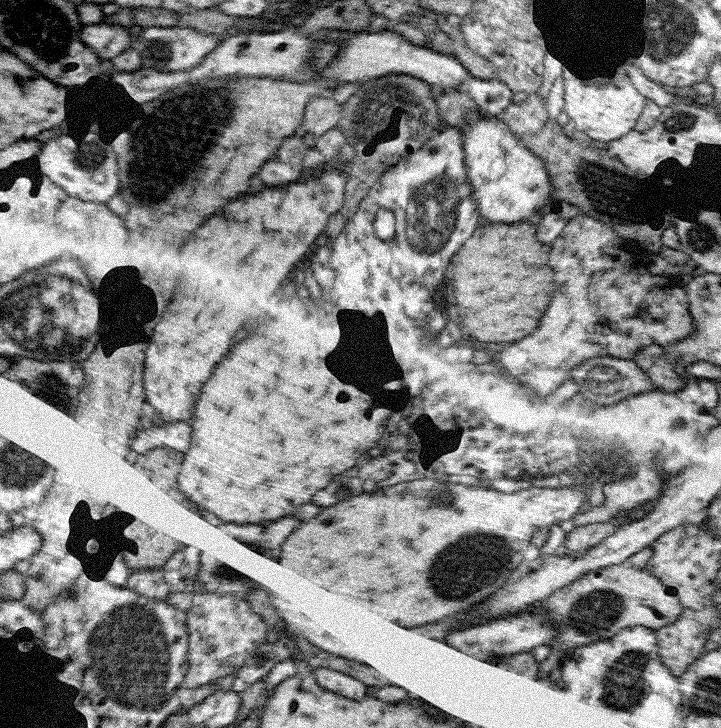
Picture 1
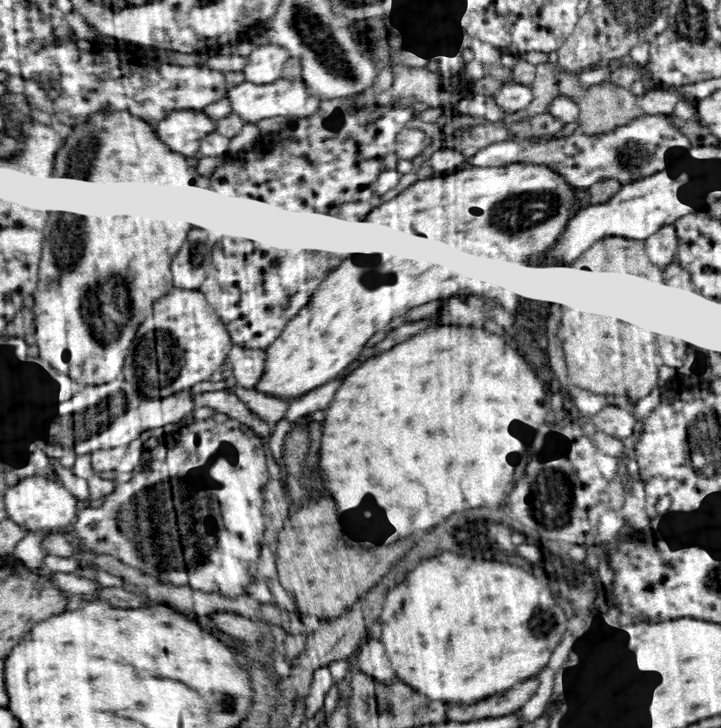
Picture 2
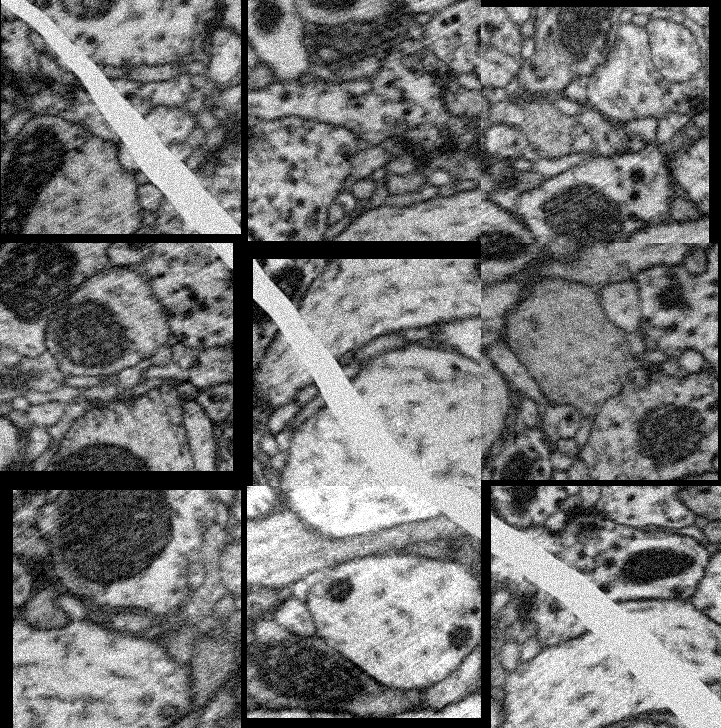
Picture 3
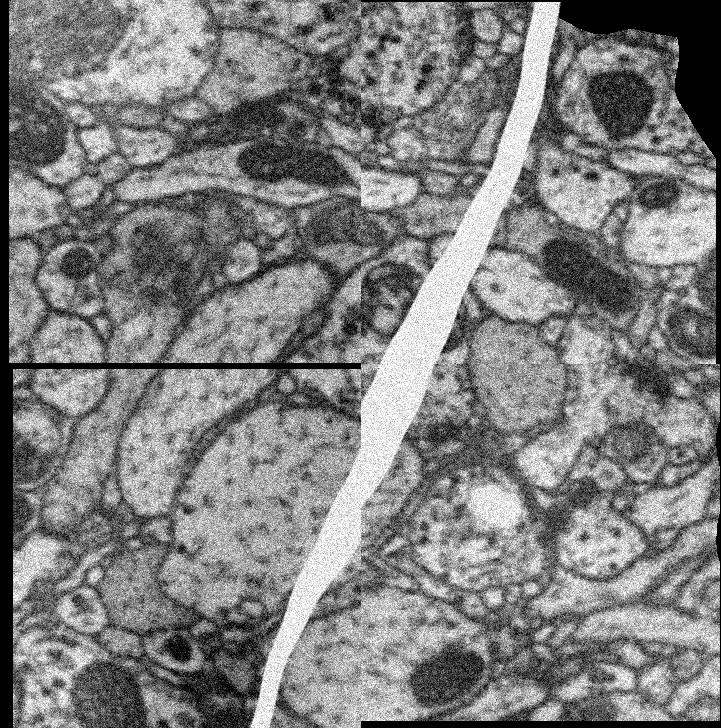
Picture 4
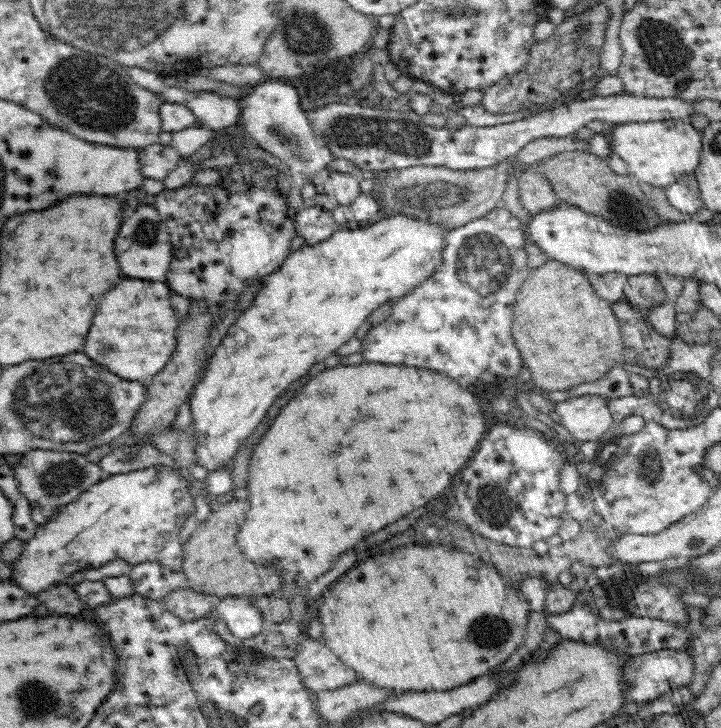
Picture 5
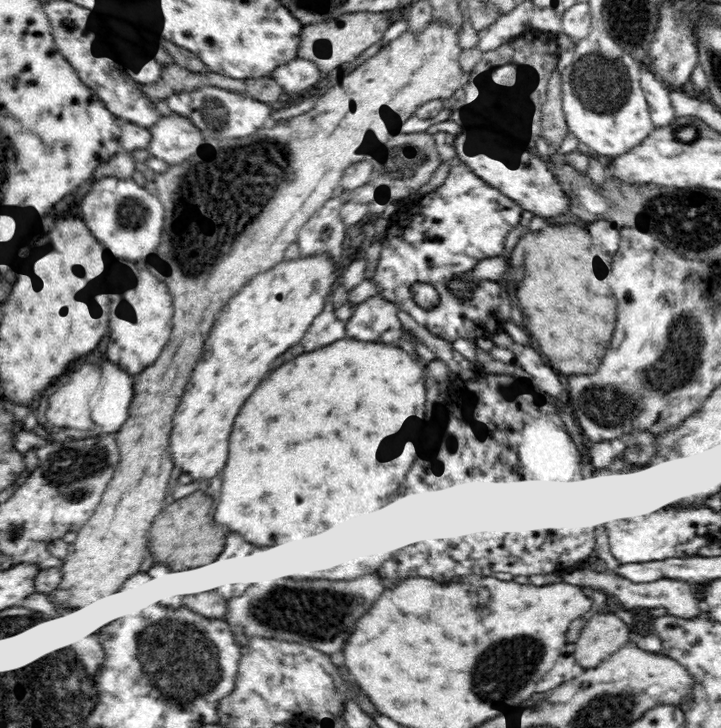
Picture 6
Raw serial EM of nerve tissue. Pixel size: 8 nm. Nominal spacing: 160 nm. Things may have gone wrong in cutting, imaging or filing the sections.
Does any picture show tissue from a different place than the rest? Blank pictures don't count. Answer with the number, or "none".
none

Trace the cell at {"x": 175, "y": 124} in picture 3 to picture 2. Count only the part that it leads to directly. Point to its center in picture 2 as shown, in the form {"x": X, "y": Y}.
{"x": 180, "y": 133}

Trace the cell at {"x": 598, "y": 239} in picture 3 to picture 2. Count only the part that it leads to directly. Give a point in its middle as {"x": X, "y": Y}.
{"x": 648, "y": 145}

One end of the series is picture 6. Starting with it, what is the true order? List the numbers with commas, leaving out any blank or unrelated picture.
6, 1, 4, 5, 2, 3

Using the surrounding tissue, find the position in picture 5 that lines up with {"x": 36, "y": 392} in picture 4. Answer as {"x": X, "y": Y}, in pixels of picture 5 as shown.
{"x": 96, "y": 352}

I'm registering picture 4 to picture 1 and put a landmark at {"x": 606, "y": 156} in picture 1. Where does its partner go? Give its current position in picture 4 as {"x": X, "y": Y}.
{"x": 583, "y": 242}

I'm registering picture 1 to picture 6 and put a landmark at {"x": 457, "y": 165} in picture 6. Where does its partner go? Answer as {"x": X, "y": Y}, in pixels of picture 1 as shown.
{"x": 432, "y": 127}

